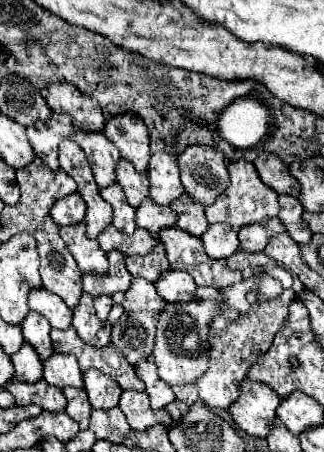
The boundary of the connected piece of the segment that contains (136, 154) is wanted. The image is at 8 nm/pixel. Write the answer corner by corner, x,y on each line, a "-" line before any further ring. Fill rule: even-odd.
120,113
106,123
104,135
118,147
120,155
134,165
136,171
146,171
150,161
148,129
136,113

